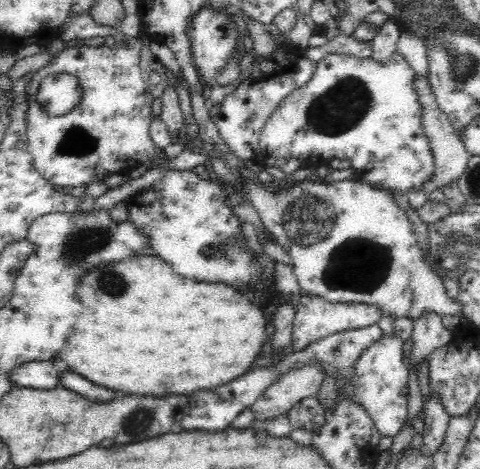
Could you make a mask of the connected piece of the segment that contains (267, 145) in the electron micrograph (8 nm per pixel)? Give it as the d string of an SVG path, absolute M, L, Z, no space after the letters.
M397 50L384 64L370 58L326 53L316 62L316 70L308 83L284 98L264 124L254 162L276 166L286 175L300 168L324 166L334 158L346 159L355 170L357 179L373 184L376 189L393 189L406 194L411 188L422 189L424 182L432 180L435 166L430 143L422 131L422 107L412 87L414 76L414 70Z

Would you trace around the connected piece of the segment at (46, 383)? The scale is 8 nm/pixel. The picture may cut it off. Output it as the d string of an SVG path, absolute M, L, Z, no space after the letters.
M26 362L10 372L8 379L12 381L13 386L46 390L59 384L59 372L62 365L58 362Z

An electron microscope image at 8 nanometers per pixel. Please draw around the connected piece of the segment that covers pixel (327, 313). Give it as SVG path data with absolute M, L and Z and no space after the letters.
M303 294L296 304L294 316L292 343L293 352L300 352L315 340L348 329L366 328L377 324L383 314L376 305L366 303L329 303L321 296Z

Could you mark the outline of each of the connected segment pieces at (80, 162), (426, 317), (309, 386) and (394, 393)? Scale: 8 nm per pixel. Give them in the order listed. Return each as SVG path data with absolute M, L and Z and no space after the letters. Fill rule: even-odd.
M142 35L136 38L126 37L123 43L115 43L112 47L101 45L92 47L76 45L66 47L64 52L51 56L50 62L39 72L30 73L31 83L27 93L27 149L33 156L34 166L42 176L58 187L86 186L92 182L103 182L112 174L134 174L137 170L152 168L152 160L163 154L157 148L149 134L152 104L155 100L141 76L140 52L142 51ZM56 74L68 74L76 80L82 89L80 104L64 114L64 116L48 115L37 102L37 93L44 78Z
M424 311L415 321L413 321L413 342L412 352L410 352L410 362L418 373L420 362L426 360L438 348L450 344L454 331L446 329L442 325L441 316L430 311Z
M306 362L304 366L282 374L280 380L268 386L252 404L250 409L256 422L288 415L290 408L302 398L316 396L324 378L319 362Z
M393 334L382 336L375 344L372 344L356 360L354 364L354 376L350 380L344 380L342 393L346 399L356 401L366 409L368 416L374 421L374 428L380 435L396 436L404 424L406 424L408 402L408 368L402 361L403 340Z

